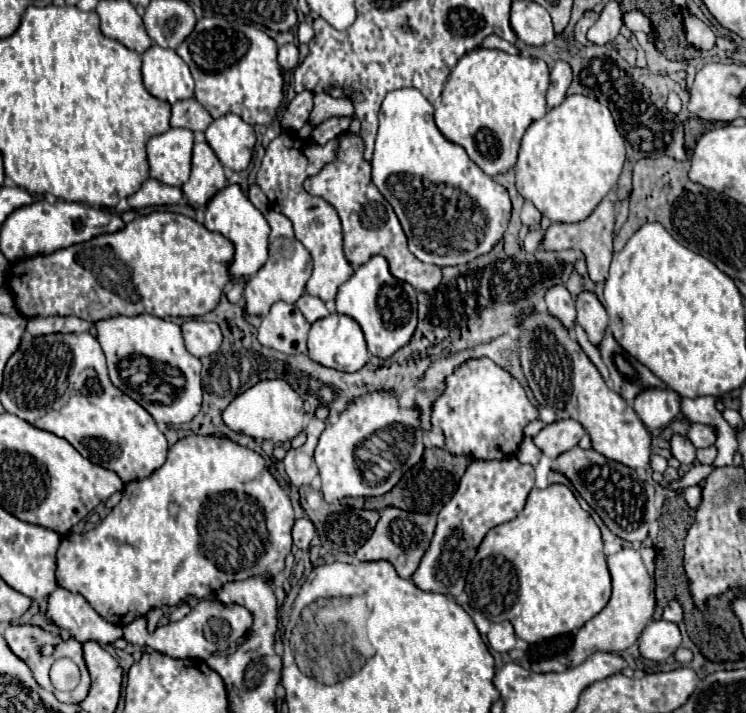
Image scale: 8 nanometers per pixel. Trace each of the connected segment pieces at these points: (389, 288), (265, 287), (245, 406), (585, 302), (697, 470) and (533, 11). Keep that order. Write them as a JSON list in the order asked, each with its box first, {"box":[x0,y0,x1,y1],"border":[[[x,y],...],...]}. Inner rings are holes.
[{"box":[336,255,416,359],"border":[[[374,255],[368,263],[360,265],[346,283],[338,287],[336,313],[358,321],[364,331],[368,351],[380,359],[386,359],[404,347],[416,329],[416,291],[412,285],[396,279],[390,273],[388,261],[384,257]]]},{"box":[244,211,312,317],"border":[[[268,211],[266,213],[266,221],[270,223],[270,255],[266,265],[260,269],[260,273],[256,273],[254,277],[248,279],[246,287],[244,287],[244,295],[246,295],[246,313],[248,315],[260,315],[264,317],[270,307],[276,301],[284,301],[284,303],[296,303],[306,287],[306,281],[312,275],[312,257],[308,253],[308,249],[294,237],[294,229],[288,217],[284,217],[282,213],[276,211]]]},{"box":[222,381,304,443],"border":[[[260,381],[242,395],[238,395],[222,413],[226,427],[254,439],[284,443],[294,439],[304,429],[304,405],[298,393],[286,381]]]},{"box":[576,291,608,347],"border":[[[582,291],[576,299],[576,311],[578,311],[578,325],[586,331],[590,343],[598,347],[606,335],[608,329],[608,313],[602,307],[602,303],[596,299],[594,293]]]},{"box":[670,463,714,489],"border":[[[694,463],[692,469],[678,481],[678,483],[670,483],[672,489],[678,489],[678,487],[690,487],[690,485],[700,485],[700,481],[704,481],[710,473],[714,471],[712,465],[702,465],[702,463]]]},{"box":[510,1,554,45],"border":[[[514,1],[510,25],[520,41],[526,45],[546,45],[554,41],[554,27],[550,13],[534,1]]]}]

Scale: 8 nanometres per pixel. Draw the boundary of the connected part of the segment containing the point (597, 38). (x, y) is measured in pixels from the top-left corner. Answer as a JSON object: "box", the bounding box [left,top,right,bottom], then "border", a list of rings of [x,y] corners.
{"box":[588,3,622,45],"border":[[[608,3],[600,15],[600,19],[590,27],[588,41],[594,45],[612,43],[622,27],[622,9],[618,3]]]}

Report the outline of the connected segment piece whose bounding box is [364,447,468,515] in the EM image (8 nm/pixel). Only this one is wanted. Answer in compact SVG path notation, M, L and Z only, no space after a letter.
M438 447L426 449L422 461L418 465L414 465L392 491L388 491L384 497L366 499L364 507L374 509L374 511L382 511L386 507L398 507L398 509L412 511L412 513L436 515L456 493L466 465L468 465L468 457L464 457L464 455L452 455L446 449L438 449Z

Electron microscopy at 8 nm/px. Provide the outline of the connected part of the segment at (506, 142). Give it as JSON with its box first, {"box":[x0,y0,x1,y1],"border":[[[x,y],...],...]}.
{"box":[434,49,548,177],"border":[[[474,49],[470,53],[466,53],[462,59],[458,59],[456,67],[452,69],[440,103],[434,105],[434,119],[436,119],[436,127],[440,129],[440,133],[466,149],[468,157],[488,175],[488,177],[496,177],[500,173],[510,171],[516,165],[516,157],[518,157],[518,149],[520,149],[520,139],[524,135],[524,131],[528,129],[528,125],[534,119],[540,119],[546,115],[546,89],[548,89],[548,65],[542,59],[534,59],[534,57],[522,57],[522,55],[508,55],[500,49]]]}

